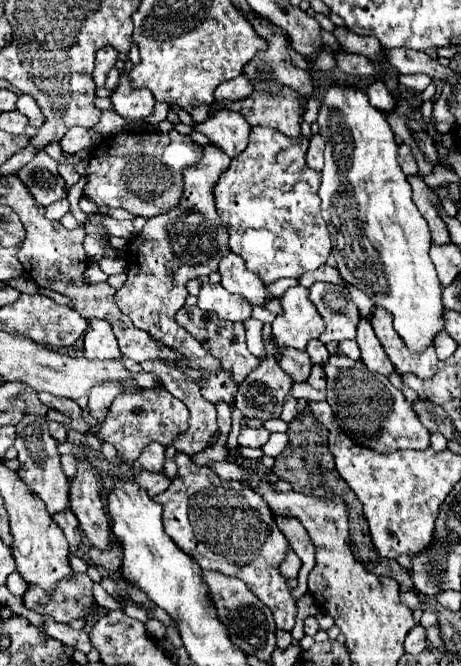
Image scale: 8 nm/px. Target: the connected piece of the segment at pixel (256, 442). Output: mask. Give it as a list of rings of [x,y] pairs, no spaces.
[[[244,426],[240,430],[240,436],[238,436],[238,444],[240,446],[250,446],[250,448],[260,448],[262,444],[266,444],[270,438],[270,432],[266,428],[248,428]]]

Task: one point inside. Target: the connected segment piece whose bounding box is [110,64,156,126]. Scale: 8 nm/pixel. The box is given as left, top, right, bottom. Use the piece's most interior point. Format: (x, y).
(133, 104)

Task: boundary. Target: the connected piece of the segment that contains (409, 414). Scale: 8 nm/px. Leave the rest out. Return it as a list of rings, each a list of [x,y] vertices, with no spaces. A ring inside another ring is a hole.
[[[336,350],[322,368],[328,382],[326,402],[332,406],[340,428],[358,444],[376,448],[378,452],[392,452],[400,448],[424,450],[430,446],[428,430],[418,420],[404,394],[396,390],[386,376],[366,370],[360,360],[352,360],[346,354],[338,354]]]

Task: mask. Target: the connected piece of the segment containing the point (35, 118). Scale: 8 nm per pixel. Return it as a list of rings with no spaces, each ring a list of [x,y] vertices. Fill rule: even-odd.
[[[20,96],[18,98],[18,104],[16,104],[16,108],[30,120],[30,124],[34,126],[34,128],[40,128],[42,124],[44,124],[44,116],[42,116],[42,112],[40,112],[40,108],[38,108],[38,104],[30,98],[30,96]]]

